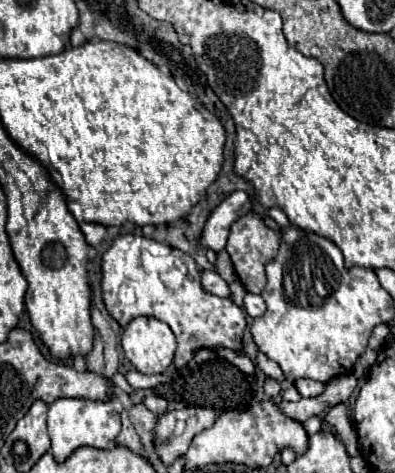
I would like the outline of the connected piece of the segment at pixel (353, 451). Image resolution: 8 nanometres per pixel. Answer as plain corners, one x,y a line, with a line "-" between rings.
338,403
338,405
330,407
330,411
326,413
324,421
336,429
338,437
342,439
342,443
346,445
346,451
352,457
360,455
360,451
358,451
358,435
356,435
354,427
352,427
352,423
348,419
348,411
346,411
346,405
344,403

